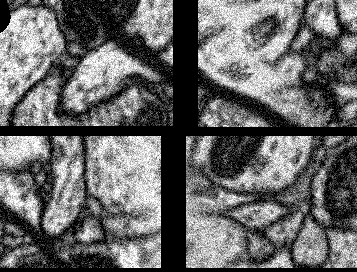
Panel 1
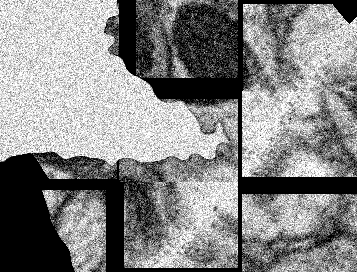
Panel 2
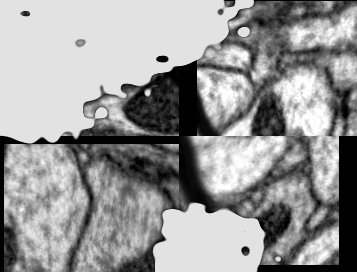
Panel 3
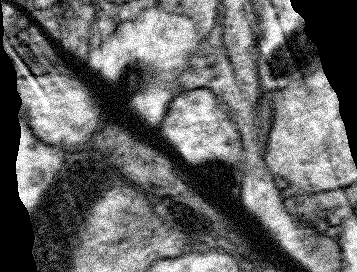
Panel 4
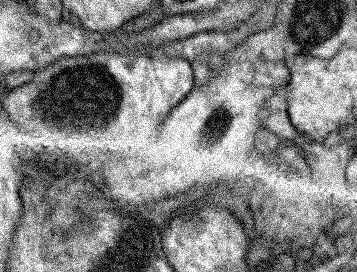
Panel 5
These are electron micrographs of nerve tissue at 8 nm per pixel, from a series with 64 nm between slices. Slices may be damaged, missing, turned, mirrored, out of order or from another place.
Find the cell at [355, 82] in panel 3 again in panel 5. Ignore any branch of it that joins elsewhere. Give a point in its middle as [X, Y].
[266, 47]

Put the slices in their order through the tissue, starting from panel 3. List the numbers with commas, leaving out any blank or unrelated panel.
3, 2, 4, 5, 1

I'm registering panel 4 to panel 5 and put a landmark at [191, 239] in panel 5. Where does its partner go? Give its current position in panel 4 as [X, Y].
[79, 112]

